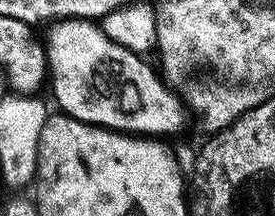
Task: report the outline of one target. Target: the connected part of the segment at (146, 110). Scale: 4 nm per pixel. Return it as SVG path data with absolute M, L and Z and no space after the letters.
M64 18L49 30L50 35L44 38L48 86L54 89L61 113L131 136L166 136L162 134L174 134L185 124L183 99L154 75L145 57L114 43L101 25L85 18Z

